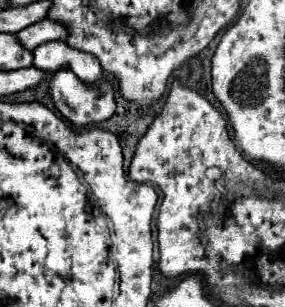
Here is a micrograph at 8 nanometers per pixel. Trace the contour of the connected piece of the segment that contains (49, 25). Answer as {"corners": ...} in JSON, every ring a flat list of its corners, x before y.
{"corners":[[42,19,40,23,26,27,26,31,18,31,16,37,28,51,34,51,38,45,48,41,64,41,68,37,68,29,52,19]]}

